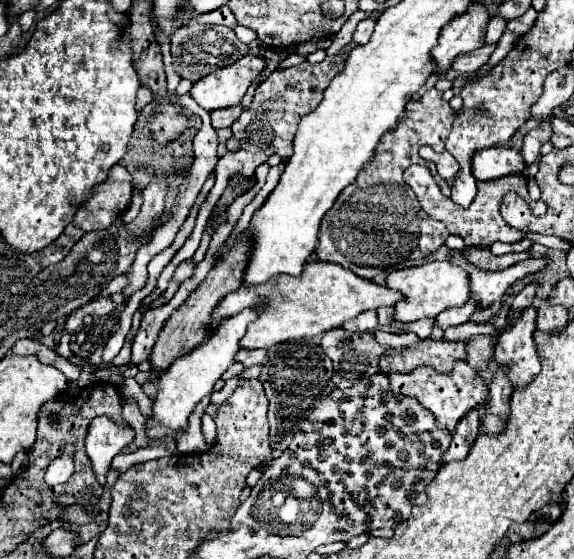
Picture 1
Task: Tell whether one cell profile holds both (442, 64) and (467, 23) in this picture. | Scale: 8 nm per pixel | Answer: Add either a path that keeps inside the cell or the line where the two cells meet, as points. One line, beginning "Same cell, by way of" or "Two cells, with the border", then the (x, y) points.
Same cell, by way of (446, 45)

